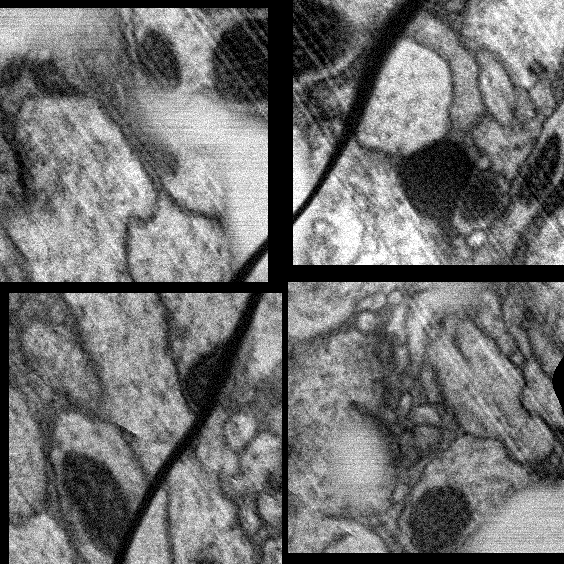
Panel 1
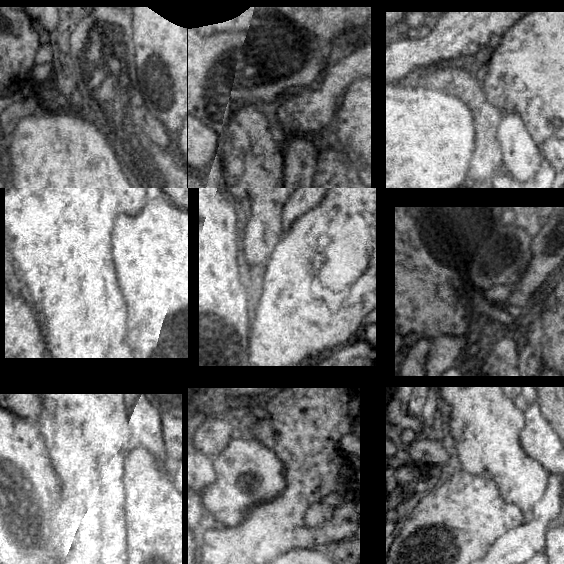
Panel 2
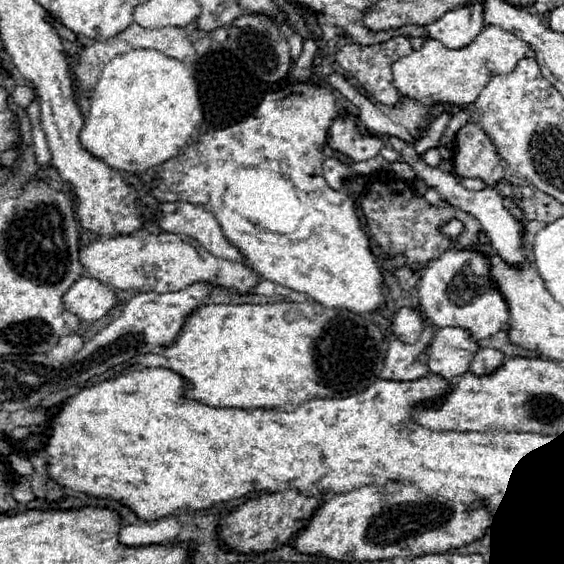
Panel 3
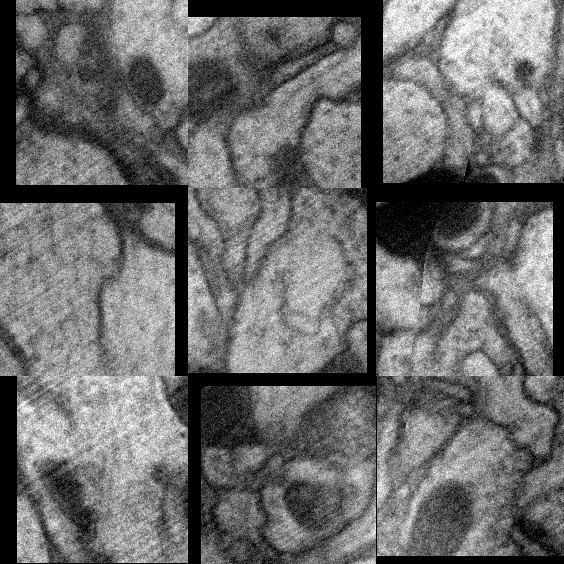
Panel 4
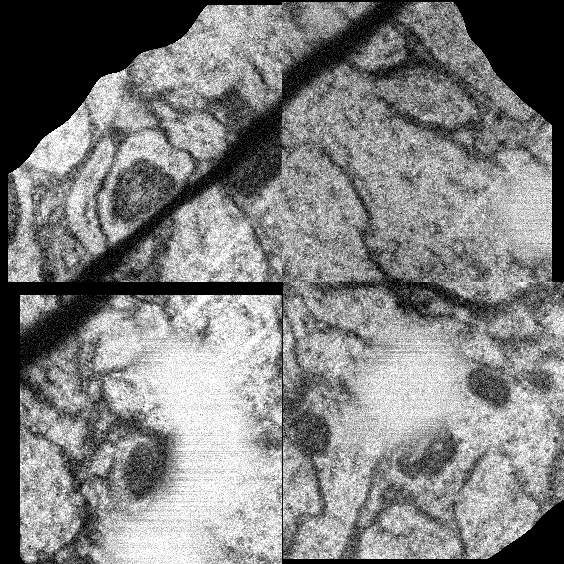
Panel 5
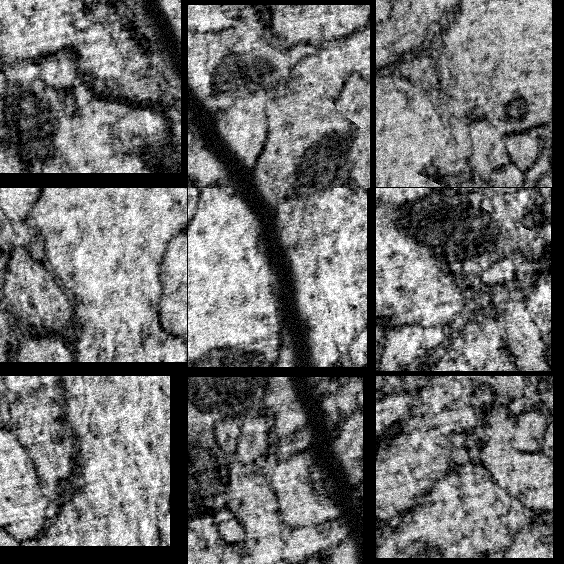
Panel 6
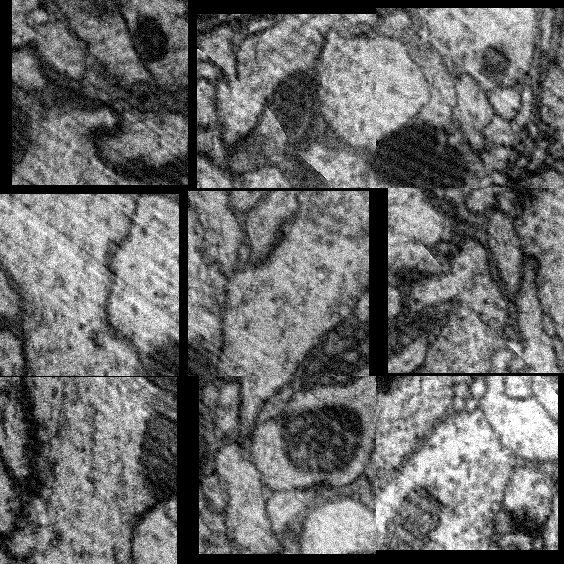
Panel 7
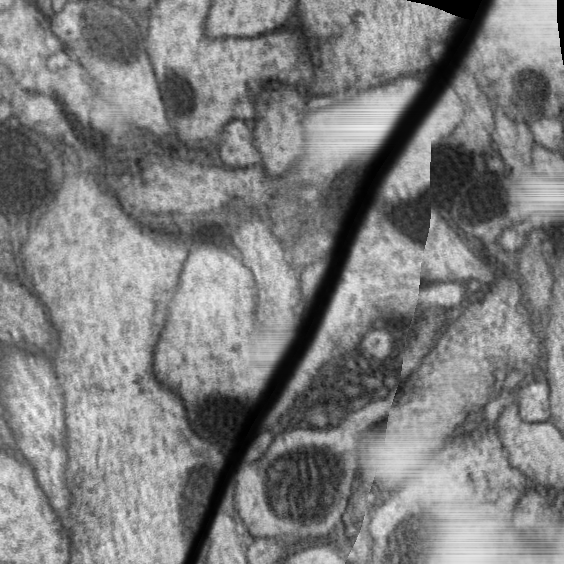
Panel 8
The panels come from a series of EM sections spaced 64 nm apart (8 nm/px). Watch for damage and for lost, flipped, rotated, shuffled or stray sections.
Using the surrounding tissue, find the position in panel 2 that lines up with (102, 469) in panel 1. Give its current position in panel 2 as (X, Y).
(22, 474)

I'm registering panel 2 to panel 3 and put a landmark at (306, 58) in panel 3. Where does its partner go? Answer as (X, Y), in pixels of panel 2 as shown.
(499, 304)

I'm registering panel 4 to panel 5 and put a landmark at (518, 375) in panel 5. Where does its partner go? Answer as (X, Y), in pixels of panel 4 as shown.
(114, 76)

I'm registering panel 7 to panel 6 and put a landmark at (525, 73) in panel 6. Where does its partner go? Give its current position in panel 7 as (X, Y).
(503, 22)

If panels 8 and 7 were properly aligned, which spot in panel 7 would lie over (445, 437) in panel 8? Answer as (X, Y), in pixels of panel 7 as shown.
(436, 420)

